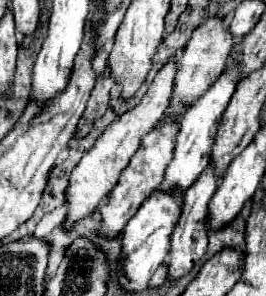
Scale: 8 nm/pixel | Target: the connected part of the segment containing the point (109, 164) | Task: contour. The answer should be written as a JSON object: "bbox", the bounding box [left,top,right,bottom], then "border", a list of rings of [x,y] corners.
{"bbox":[66,59,176,227],"border":[[[170,59],[154,77],[148,93],[142,97],[142,101],[128,113],[124,113],[122,117],[118,117],[94,143],[94,147],[82,157],[80,165],[72,171],[72,177],[70,177],[70,185],[68,185],[68,215],[66,215],[66,227],[72,227],[78,219],[90,215],[100,199],[110,191],[114,189],[120,173],[128,167],[132,155],[136,153],[142,137],[158,123],[158,119],[162,119],[164,111],[168,109],[170,105],[170,99],[172,99],[172,93],[174,93],[174,77],[176,77],[176,59]]]}

